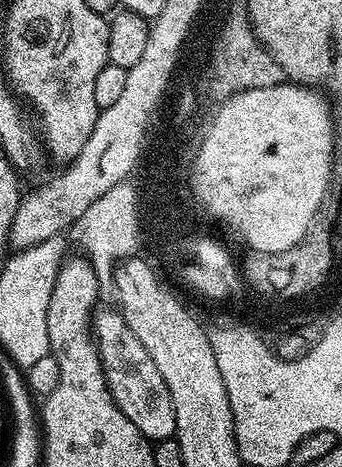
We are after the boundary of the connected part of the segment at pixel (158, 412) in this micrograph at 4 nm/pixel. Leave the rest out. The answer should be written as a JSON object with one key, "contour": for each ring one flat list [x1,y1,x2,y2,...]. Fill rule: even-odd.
{"contour":[[114,307,96,311,93,316,93,335,99,347,99,357,103,373,107,379,109,390,121,410,141,430,141,434,152,442,169,440,175,434,175,415,173,414,173,398,169,398,169,386,165,386,165,378,157,371,153,358,149,358,149,350,141,346,137,334,129,330,123,313]]}

